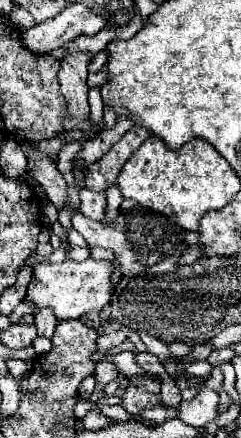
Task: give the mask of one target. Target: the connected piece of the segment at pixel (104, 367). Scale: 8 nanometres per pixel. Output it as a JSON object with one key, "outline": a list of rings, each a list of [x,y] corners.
{"outline":[[[102,361],[102,363],[96,365],[96,373],[94,373],[94,377],[96,377],[96,383],[106,385],[106,383],[118,379],[118,369],[116,369],[114,363],[104,363],[104,361]]]}

